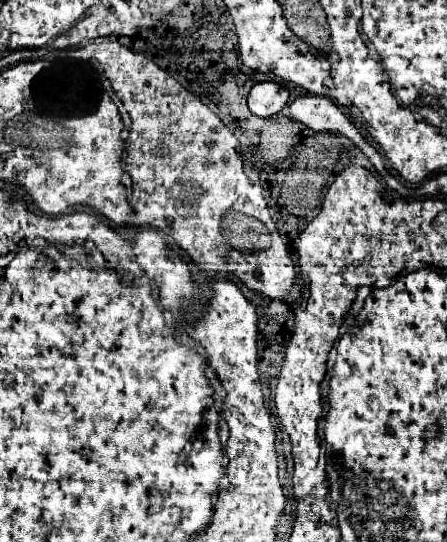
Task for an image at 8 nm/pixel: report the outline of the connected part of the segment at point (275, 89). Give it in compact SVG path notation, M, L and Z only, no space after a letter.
M258 83L248 95L248 107L258 117L272 117L288 103L288 91L280 83Z

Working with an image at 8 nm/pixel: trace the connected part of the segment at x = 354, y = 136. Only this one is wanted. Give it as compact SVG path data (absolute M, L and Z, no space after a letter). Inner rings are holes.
M304 95L290 103L290 113L296 121L304 123L312 131L334 131L348 137L356 147L364 151L364 155L374 163L374 167L388 177L382 155L360 135L360 131L348 121L348 117L328 99L320 95Z

